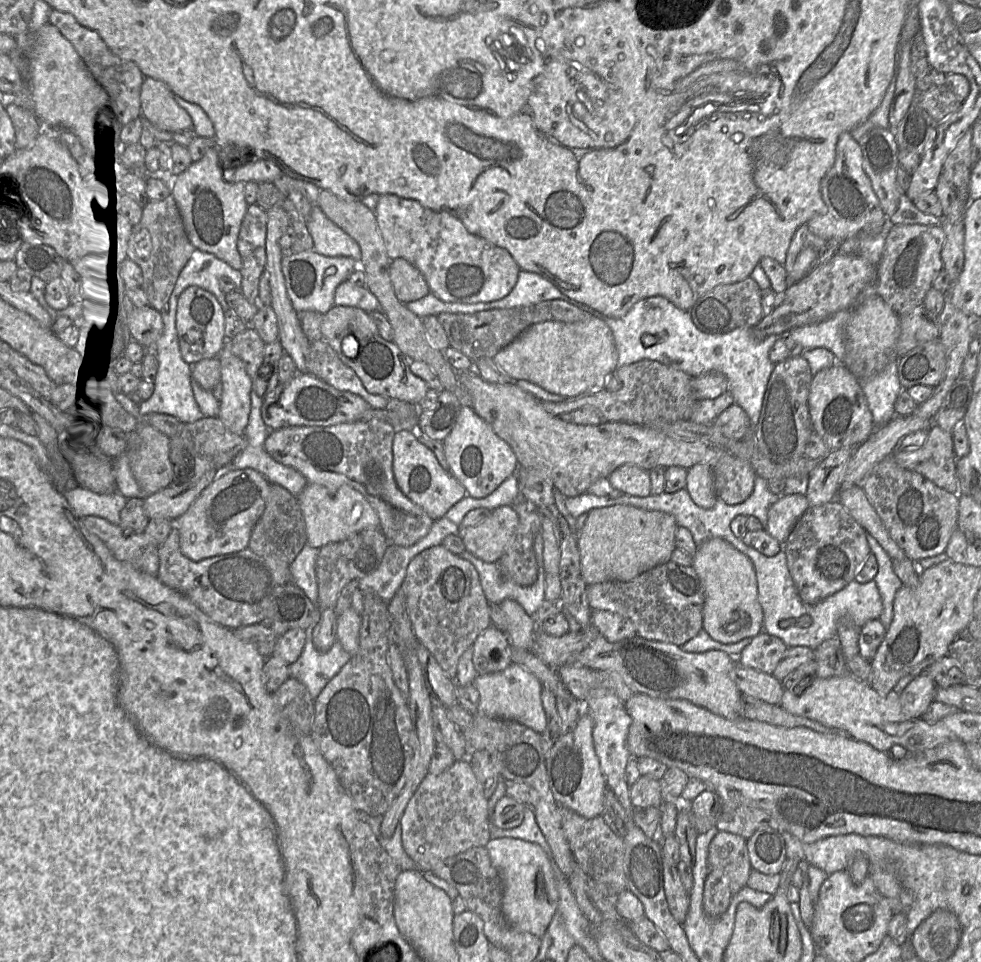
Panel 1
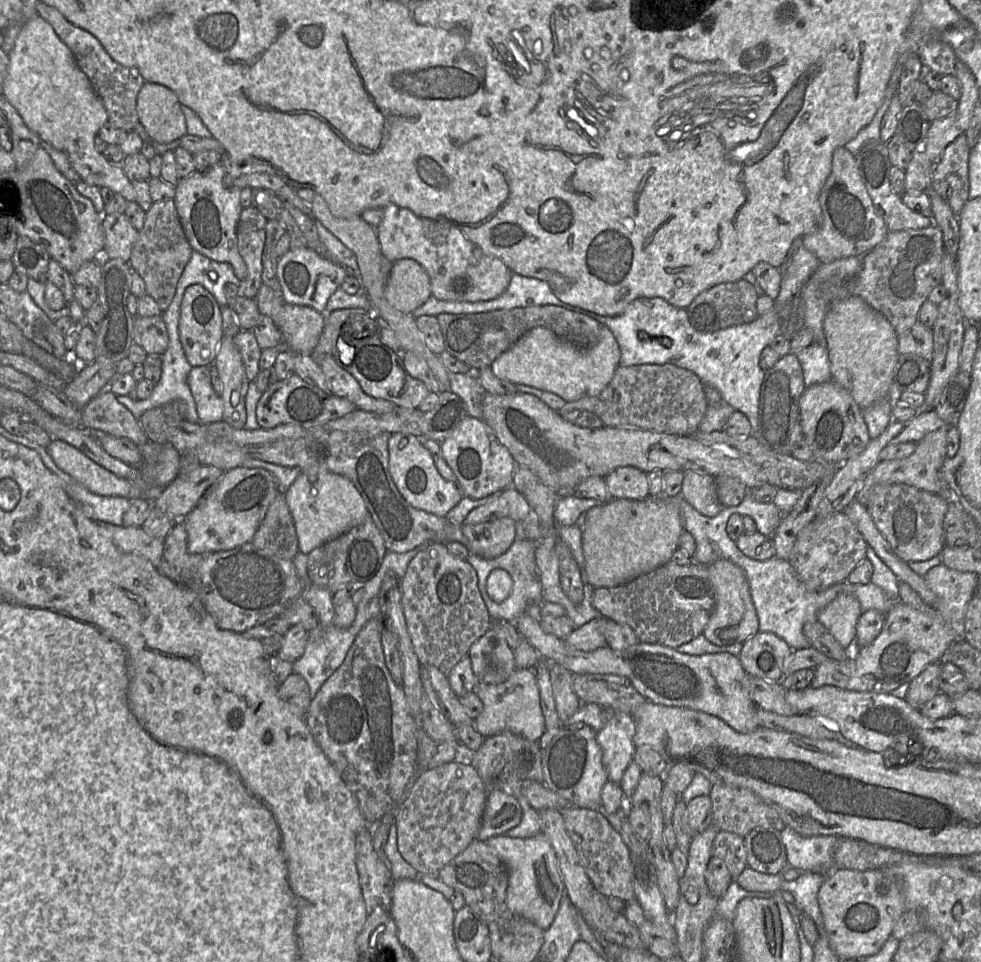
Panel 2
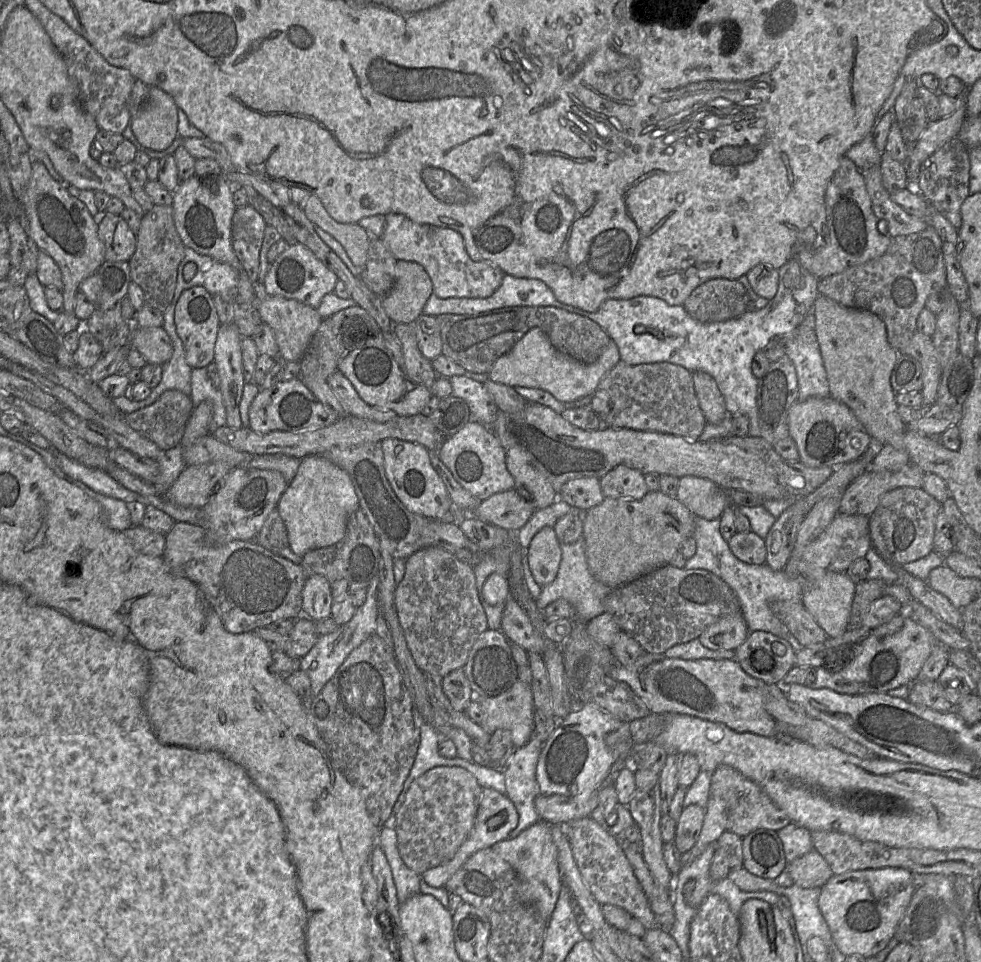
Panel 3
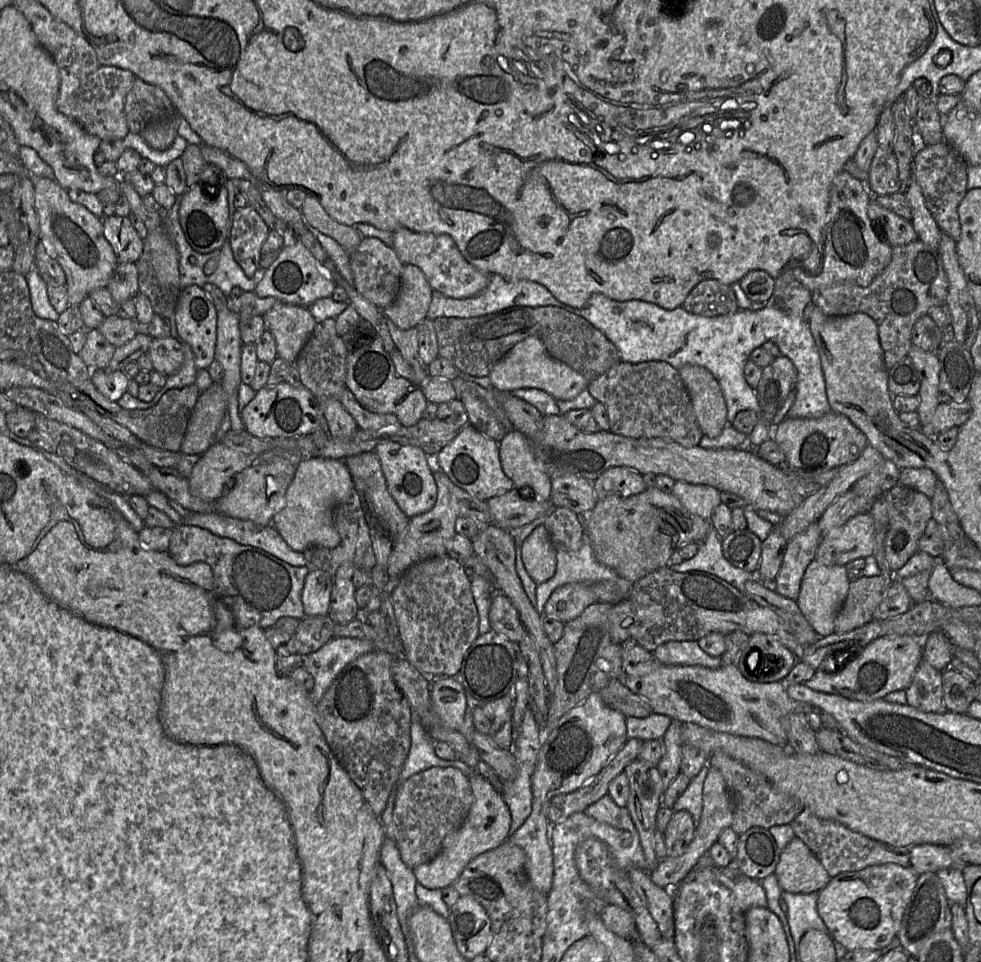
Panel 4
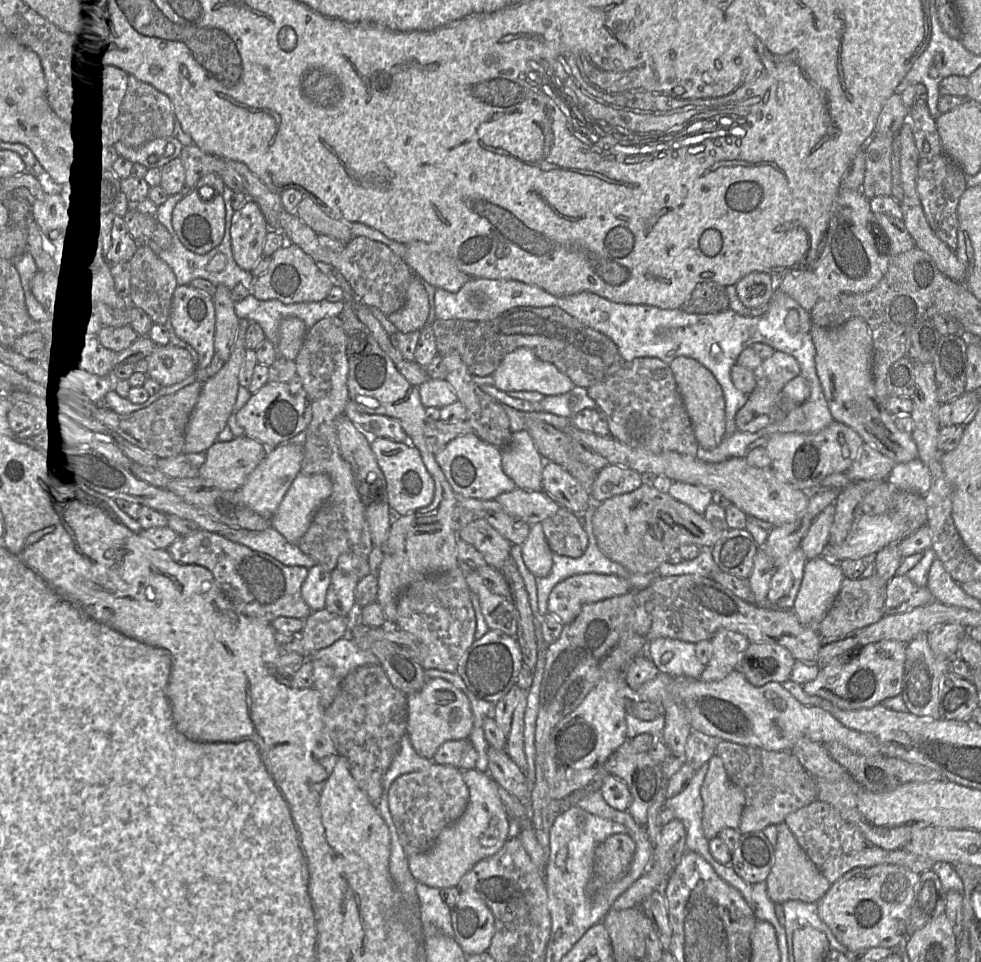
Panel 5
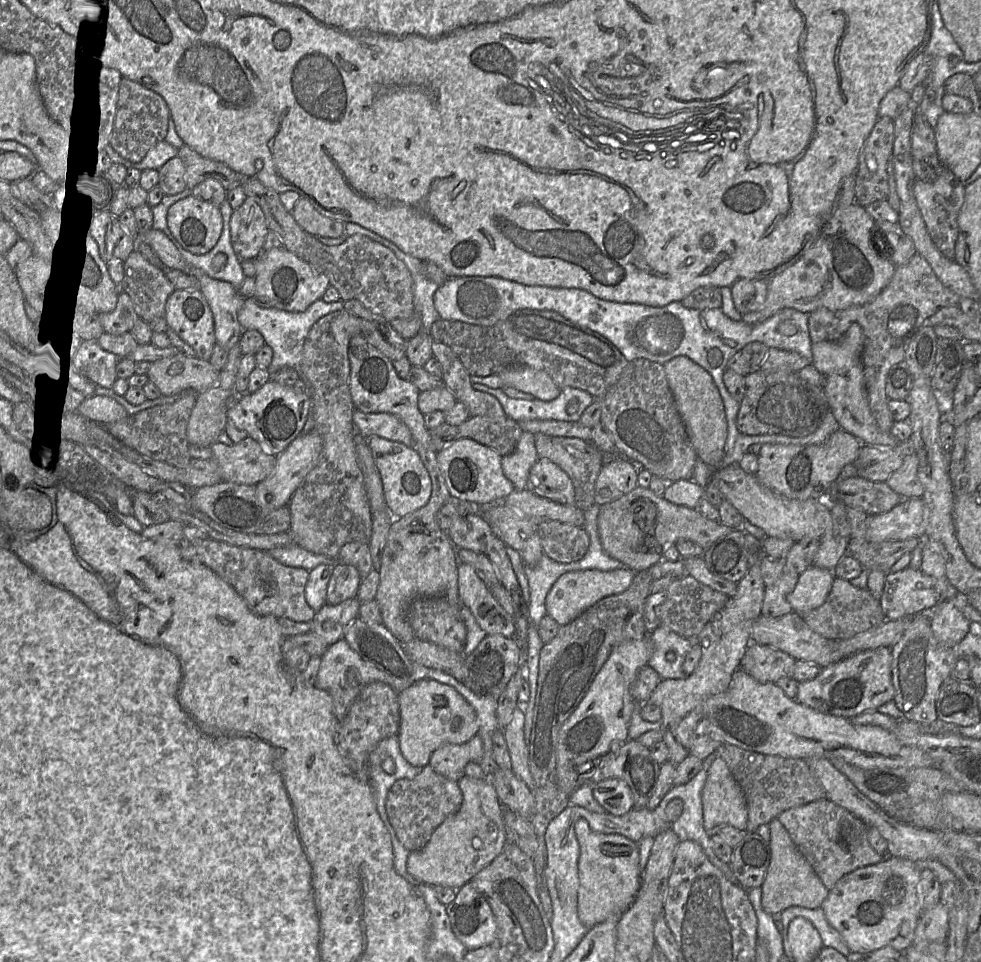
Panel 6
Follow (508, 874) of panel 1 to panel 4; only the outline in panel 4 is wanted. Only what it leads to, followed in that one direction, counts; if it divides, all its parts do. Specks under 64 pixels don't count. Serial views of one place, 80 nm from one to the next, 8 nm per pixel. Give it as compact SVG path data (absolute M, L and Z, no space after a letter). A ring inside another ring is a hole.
M532 811L524 824L506 840L524 850L527 876L533 887L546 896L552 888L554 875L550 830L551 823L543 812Z

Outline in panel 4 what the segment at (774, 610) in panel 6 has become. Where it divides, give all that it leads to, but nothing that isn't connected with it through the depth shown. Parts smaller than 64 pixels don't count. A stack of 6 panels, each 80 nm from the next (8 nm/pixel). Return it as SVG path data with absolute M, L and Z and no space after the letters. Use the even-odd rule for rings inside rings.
M814 522L788 542L782 565L772 585L779 595L797 600L804 573L815 559L822 537L818 523Z

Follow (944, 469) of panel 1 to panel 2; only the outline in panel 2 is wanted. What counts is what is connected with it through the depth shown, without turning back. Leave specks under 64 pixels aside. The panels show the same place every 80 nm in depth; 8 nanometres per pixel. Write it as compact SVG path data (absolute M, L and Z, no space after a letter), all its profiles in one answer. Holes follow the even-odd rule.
M946 425L940 429L928 433L919 443L916 450L903 459L879 461L861 483L855 500L863 505L867 505L871 490L880 484L907 484L918 489L939 494L940 490L946 486L941 476L941 468L947 456L947 431Z

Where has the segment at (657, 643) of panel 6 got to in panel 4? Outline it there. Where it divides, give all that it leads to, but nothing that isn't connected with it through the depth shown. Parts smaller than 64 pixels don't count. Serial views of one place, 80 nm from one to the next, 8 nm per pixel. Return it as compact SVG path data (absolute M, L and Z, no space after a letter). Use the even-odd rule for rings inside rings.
M668 641L658 646L653 656L658 663L668 666L703 666L711 669L722 666L721 657L706 654L697 641Z

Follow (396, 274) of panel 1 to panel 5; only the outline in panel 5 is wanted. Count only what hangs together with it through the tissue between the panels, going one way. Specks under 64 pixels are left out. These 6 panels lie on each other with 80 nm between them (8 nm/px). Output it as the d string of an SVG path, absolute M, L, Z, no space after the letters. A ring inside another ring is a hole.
M413 275L404 306L387 317L399 331L410 333L420 331L426 325L428 314L428 294L422 280Z

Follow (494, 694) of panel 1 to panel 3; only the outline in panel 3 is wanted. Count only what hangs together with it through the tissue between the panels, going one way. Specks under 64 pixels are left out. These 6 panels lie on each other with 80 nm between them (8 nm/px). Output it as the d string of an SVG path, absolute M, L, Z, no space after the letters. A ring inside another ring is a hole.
M517 680L498 696L478 701L484 712L480 726L486 733L508 730L516 748L529 741L534 731L534 702L529 683Z

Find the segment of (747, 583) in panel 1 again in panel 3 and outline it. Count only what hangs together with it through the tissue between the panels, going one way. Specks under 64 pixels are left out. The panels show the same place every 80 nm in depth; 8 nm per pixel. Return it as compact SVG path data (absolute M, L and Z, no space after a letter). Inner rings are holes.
M742 613L721 618L708 626L698 638L710 650L736 650L743 644L750 631Z

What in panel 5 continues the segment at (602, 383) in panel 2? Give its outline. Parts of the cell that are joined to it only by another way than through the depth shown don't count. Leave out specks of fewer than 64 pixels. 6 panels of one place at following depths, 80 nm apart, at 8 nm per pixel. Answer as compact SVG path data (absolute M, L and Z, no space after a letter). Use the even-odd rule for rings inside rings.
M527 347L507 354L492 377L494 386L505 392L537 391L545 396L556 396L575 387L554 364L540 360Z

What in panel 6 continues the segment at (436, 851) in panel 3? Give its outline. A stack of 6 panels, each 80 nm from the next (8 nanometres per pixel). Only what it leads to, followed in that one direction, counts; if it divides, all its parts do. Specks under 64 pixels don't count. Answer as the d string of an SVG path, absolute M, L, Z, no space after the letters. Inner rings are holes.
M427 764L414 778L396 780L388 791L386 811L399 841L408 851L423 848L434 830L461 806L463 795L458 781L448 779Z

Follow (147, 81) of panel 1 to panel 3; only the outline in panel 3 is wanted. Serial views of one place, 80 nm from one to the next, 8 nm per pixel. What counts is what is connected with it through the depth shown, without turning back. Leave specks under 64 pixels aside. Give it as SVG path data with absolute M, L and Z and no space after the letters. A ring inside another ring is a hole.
M150 87L147 101L131 118L132 132L145 148L166 150L178 136L178 111L171 95Z

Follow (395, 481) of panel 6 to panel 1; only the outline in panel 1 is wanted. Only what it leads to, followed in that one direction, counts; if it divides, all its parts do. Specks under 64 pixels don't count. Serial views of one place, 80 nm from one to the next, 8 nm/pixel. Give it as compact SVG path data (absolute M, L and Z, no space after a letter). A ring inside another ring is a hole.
M402 430L393 439L393 474L397 486L414 504L433 520L445 517L452 506L462 500L467 492L464 486L445 470L427 446L420 443L415 432Z

